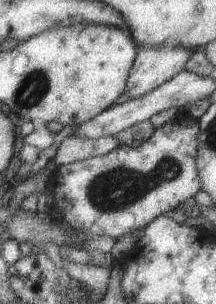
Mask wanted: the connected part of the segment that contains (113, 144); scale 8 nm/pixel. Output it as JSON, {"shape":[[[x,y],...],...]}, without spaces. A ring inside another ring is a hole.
{"shape":[[[71,135],[63,138],[58,144],[52,160],[55,165],[63,165],[88,158],[107,154],[119,145],[114,136],[105,136],[97,139],[83,138]]]}

